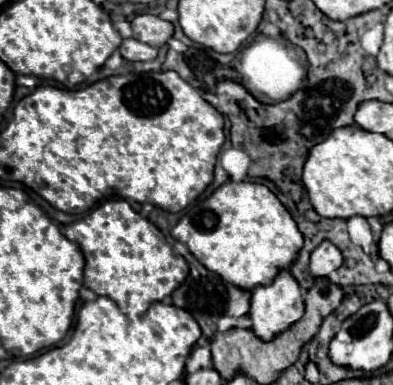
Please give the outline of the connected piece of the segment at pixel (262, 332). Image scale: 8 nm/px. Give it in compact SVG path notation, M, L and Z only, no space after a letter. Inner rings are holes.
M281 269L271 285L267 285L267 287L259 285L259 287L253 289L251 311L249 311L251 321L253 321L251 329L263 341L269 341L277 333L291 327L295 321L299 321L303 317L303 313L305 313L305 303L303 303L303 297L301 297L301 289L299 289L299 283L297 283L297 279L293 277L293 273L289 269Z

